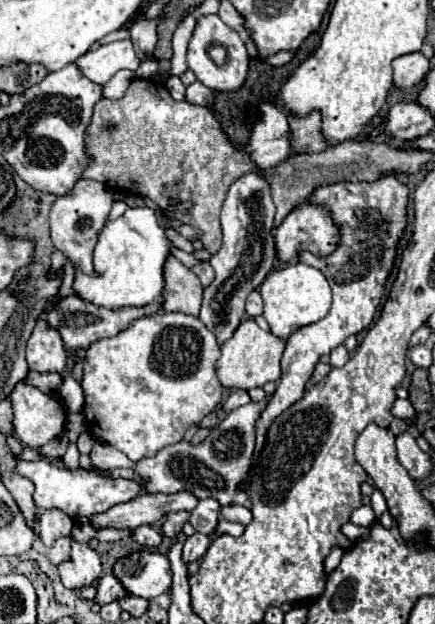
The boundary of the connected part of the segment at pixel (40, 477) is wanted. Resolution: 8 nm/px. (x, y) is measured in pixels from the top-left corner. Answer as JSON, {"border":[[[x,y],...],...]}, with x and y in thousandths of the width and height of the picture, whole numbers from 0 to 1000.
{"border":[[[110,736],[41,739],[37,755],[78,774],[78,806],[87,816],[138,816],[161,829],[170,829],[170,825],[211,829],[216,822],[234,822],[234,819],[253,816],[253,809],[290,806],[290,803],[308,800],[326,784],[313,771],[253,768],[253,764],[234,764],[234,761],[221,761],[221,758],[193,755],[193,752],[166,755],[152,748],[129,748]]]}

